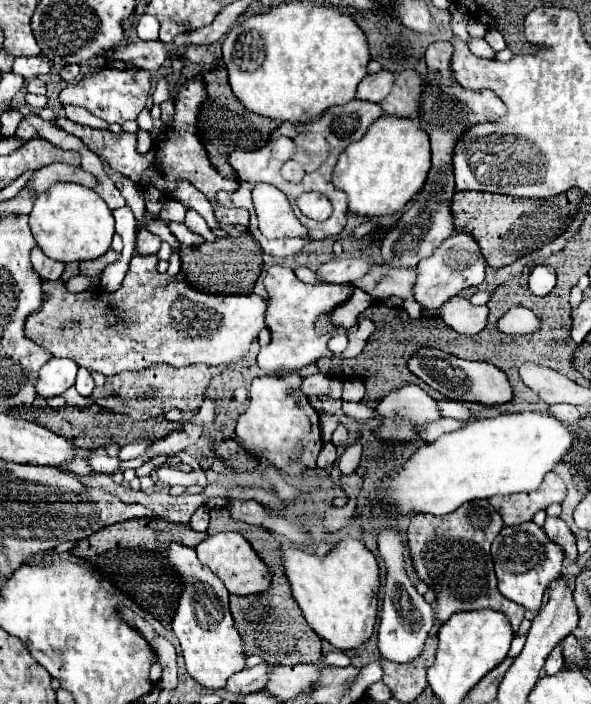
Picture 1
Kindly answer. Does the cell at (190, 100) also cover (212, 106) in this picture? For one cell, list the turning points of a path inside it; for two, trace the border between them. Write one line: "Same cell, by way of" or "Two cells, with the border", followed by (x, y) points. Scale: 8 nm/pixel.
Two cells, with the border (197, 77), (202, 78), (202, 80), (204, 81), (206, 93), (206, 99), (201, 103), (201, 106), (198, 110), (198, 134), (210, 161)

